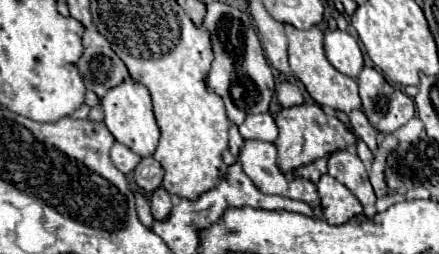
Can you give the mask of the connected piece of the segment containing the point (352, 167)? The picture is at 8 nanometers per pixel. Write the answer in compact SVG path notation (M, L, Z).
M344 149L344 151L332 153L328 159L328 175L332 175L336 181L346 185L356 195L356 199L364 207L366 217L376 215L376 209L374 209L376 195L374 195L374 189L368 181L366 165L362 163L362 159L354 151Z

